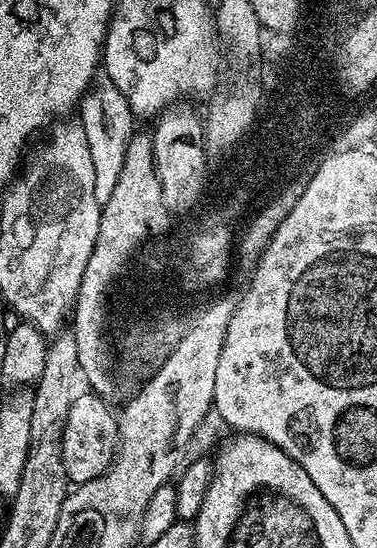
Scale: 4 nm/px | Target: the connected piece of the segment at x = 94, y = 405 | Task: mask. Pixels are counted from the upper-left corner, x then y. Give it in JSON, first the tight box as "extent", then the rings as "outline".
{"extent":[60,391,120,486],"outline":[[[89,391],[70,407],[68,426],[60,444],[60,454],[68,469],[68,479],[73,486],[84,485],[90,479],[98,479],[107,473],[116,457],[116,447],[120,439],[120,427],[115,412],[108,410],[105,398]]]}

